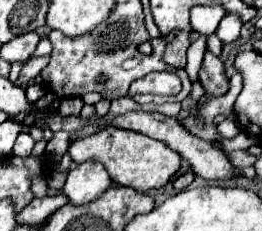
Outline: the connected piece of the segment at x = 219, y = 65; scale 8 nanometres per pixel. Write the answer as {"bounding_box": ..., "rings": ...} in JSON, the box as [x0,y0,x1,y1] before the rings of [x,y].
{"bounding_box":[199,51,229,97],"rings":[[[211,51],[205,53],[203,67],[199,71],[199,81],[205,87],[207,97],[221,97],[229,91],[229,79],[225,75],[225,65]]]}

